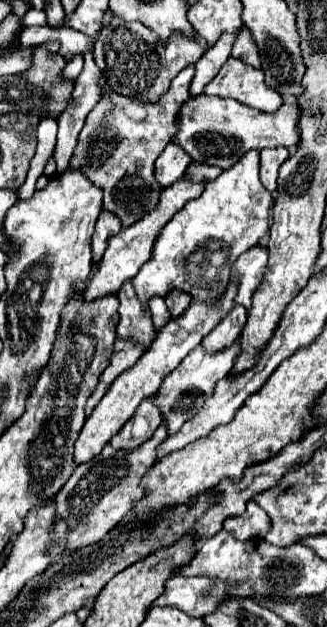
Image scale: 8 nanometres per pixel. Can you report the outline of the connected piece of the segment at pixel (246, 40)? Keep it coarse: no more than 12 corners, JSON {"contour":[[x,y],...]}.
{"contour":[[246,27],[236,35],[232,57],[260,67],[258,47]]}

